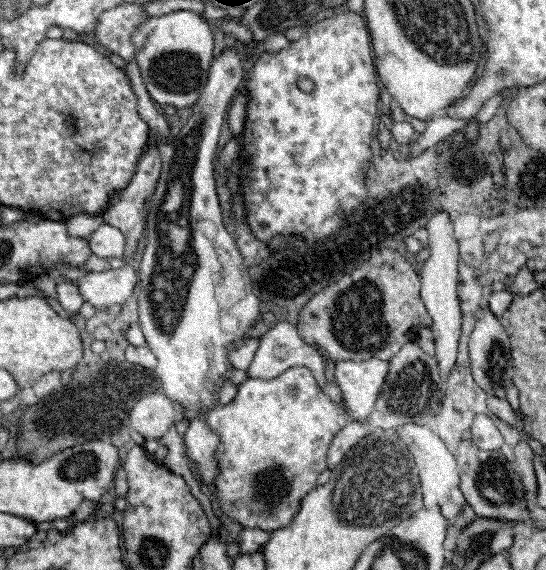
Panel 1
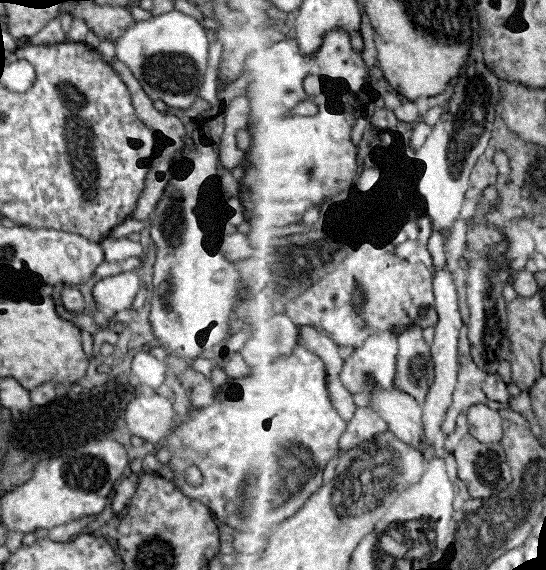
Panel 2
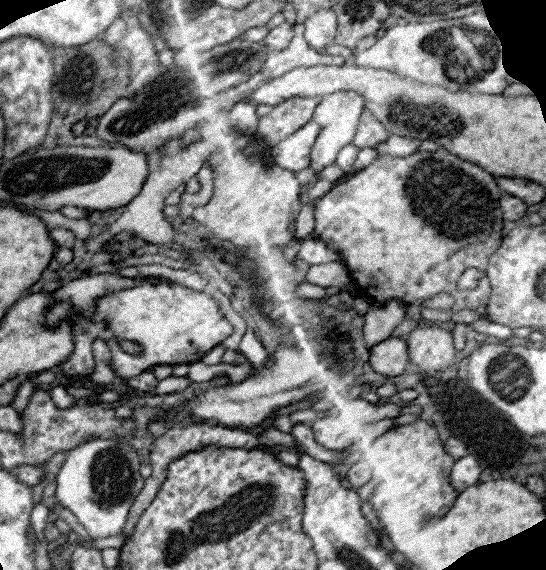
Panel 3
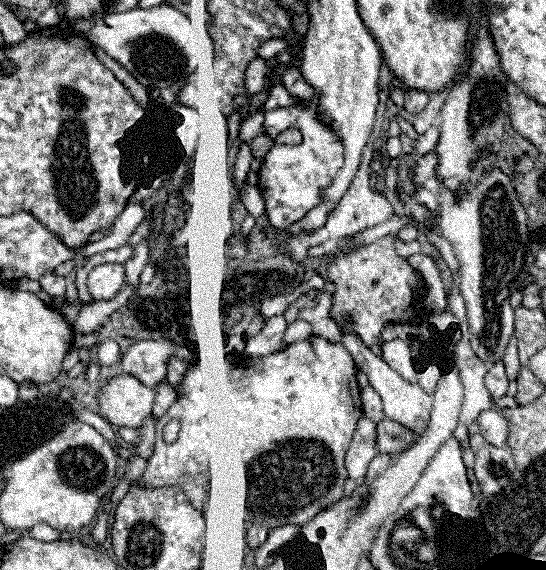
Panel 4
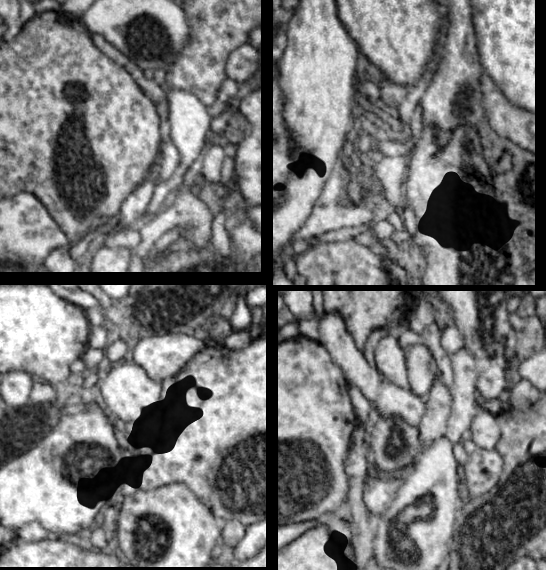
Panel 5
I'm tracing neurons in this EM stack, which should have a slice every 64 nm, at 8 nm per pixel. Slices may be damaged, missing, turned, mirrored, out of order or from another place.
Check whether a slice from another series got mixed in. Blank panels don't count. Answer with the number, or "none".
none

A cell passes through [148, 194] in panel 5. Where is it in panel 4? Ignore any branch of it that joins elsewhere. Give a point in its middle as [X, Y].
[17, 247]

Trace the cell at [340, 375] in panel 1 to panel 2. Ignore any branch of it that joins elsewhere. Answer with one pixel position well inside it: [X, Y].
[377, 356]

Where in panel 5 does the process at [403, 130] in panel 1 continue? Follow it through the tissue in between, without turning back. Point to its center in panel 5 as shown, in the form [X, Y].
[391, 94]

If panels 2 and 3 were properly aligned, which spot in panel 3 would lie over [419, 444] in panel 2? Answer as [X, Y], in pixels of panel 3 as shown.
[365, 79]

